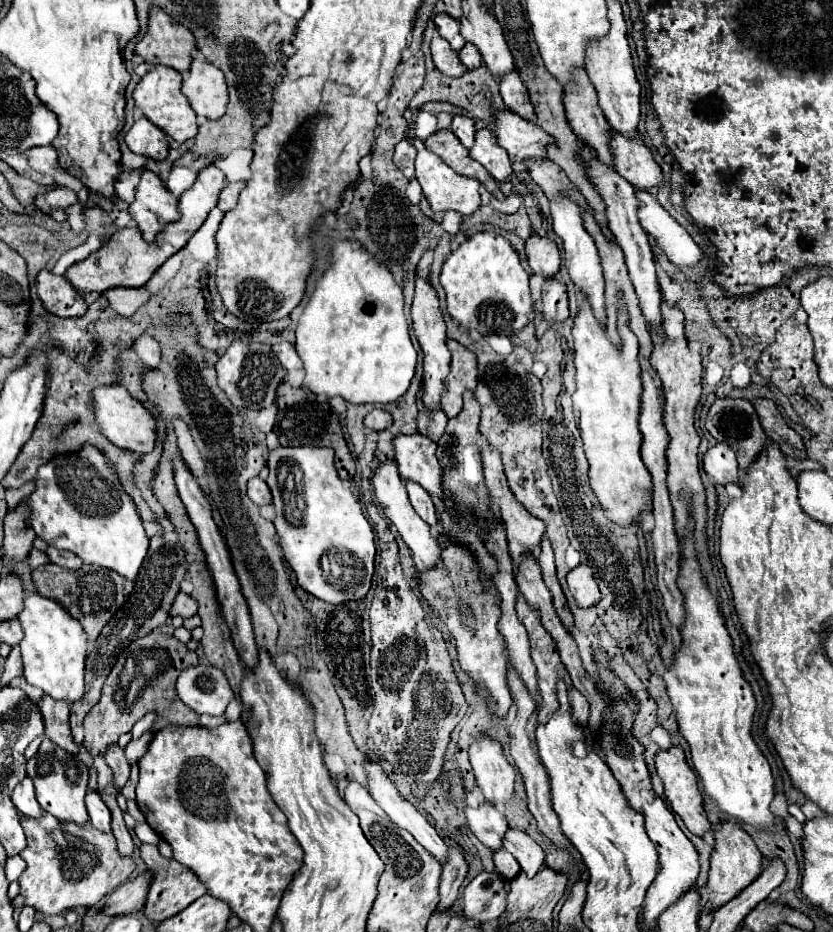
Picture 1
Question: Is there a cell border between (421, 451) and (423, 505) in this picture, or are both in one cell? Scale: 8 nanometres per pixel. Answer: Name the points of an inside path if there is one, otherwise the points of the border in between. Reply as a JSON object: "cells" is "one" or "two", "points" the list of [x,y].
{"cells":"two","points":[[407,480],[419,483],[427,493],[431,494],[436,506],[436,513],[439,515]]}

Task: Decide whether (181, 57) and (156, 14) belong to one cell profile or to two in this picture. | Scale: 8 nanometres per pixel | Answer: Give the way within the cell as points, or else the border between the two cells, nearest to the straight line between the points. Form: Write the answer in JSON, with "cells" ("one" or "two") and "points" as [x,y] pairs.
{"cells":"one","points":[[172,36]]}

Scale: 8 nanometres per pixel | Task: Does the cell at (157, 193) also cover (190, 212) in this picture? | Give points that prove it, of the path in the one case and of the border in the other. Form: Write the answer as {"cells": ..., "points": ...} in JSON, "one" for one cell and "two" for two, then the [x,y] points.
{"cells":"two","points":[[134,226],[139,228],[141,237],[145,241],[152,243],[152,240],[157,238],[167,228],[167,225],[180,219],[178,198]]}

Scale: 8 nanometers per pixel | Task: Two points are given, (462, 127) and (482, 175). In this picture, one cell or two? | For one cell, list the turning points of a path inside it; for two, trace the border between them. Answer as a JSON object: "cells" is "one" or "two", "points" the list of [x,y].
{"cells":"two","points":[[450,129],[459,138],[459,141],[461,141],[462,146],[465,146],[467,147],[467,149],[470,150]]}

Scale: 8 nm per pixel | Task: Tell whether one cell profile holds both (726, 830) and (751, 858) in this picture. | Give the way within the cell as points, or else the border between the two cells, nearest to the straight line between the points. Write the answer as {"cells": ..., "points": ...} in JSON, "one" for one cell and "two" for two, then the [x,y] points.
{"cells":"one","points":[[740,843]]}

